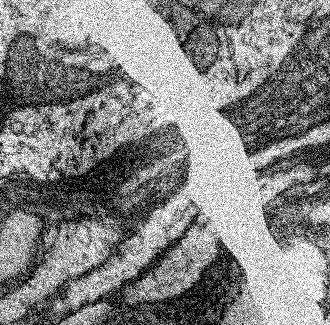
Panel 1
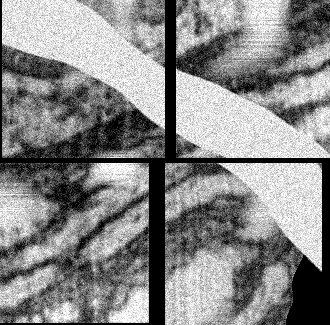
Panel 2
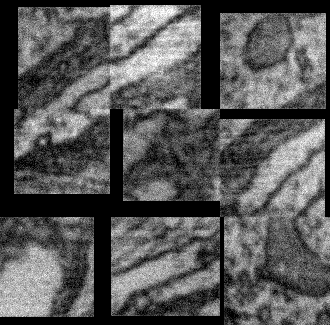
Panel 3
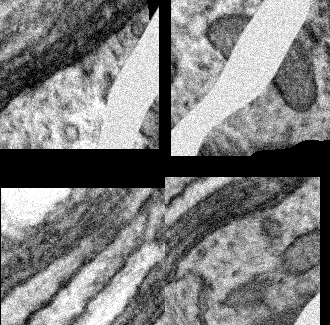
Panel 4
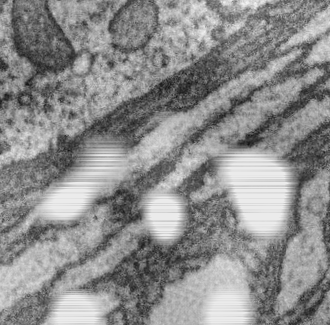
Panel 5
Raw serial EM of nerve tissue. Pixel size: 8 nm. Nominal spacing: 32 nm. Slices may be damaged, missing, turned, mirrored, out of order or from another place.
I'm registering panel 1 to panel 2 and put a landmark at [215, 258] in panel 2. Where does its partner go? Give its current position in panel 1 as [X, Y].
[293, 257]

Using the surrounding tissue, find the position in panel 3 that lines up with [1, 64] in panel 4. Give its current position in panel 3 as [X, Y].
[232, 195]

